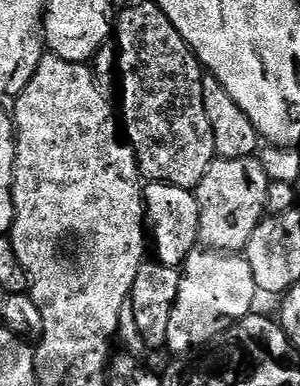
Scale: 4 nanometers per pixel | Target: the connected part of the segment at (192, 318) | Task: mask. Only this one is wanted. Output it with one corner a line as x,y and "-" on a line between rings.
197,248
193,250
180,270
178,300
170,312
166,331
166,350
179,356
214,340
247,314
253,313
258,291
254,272
250,272
247,257
240,254
222,254
219,250

